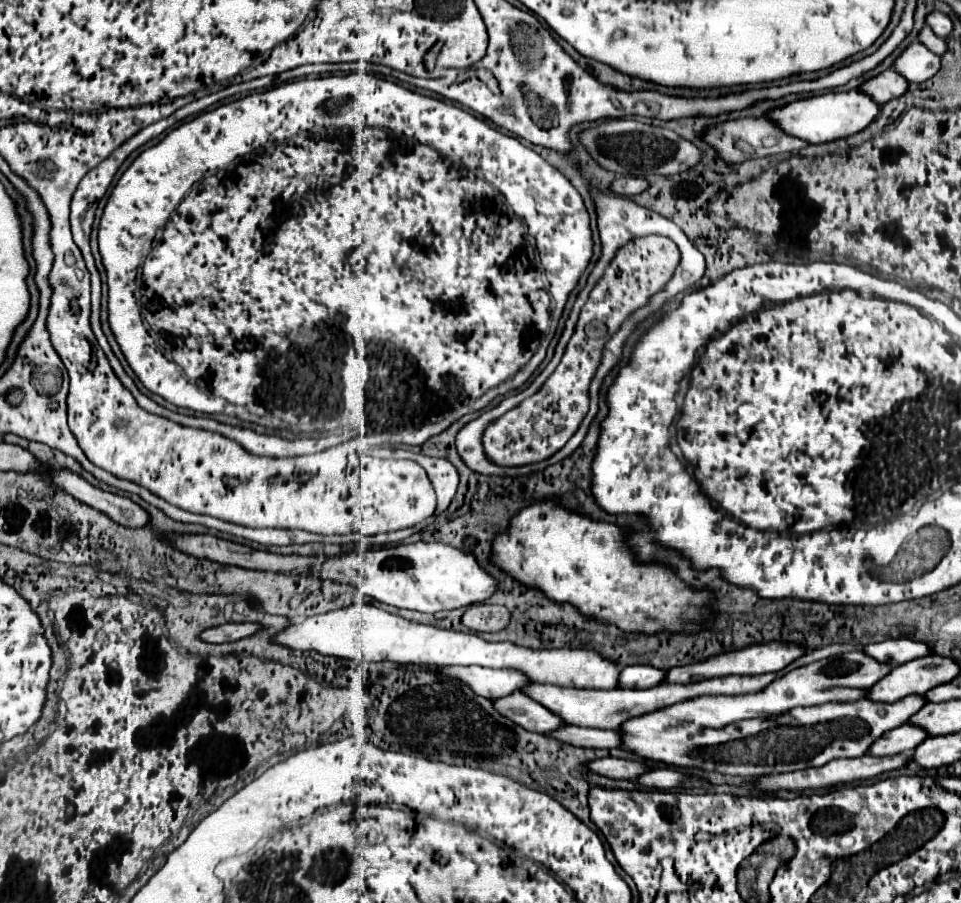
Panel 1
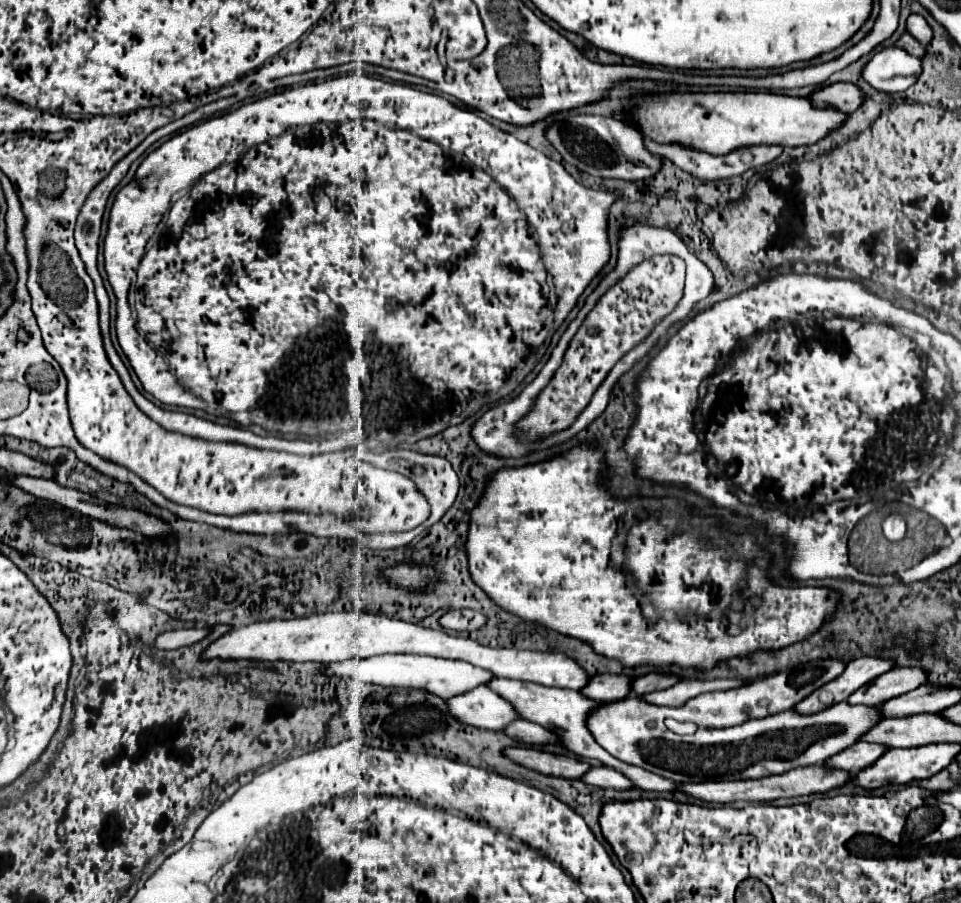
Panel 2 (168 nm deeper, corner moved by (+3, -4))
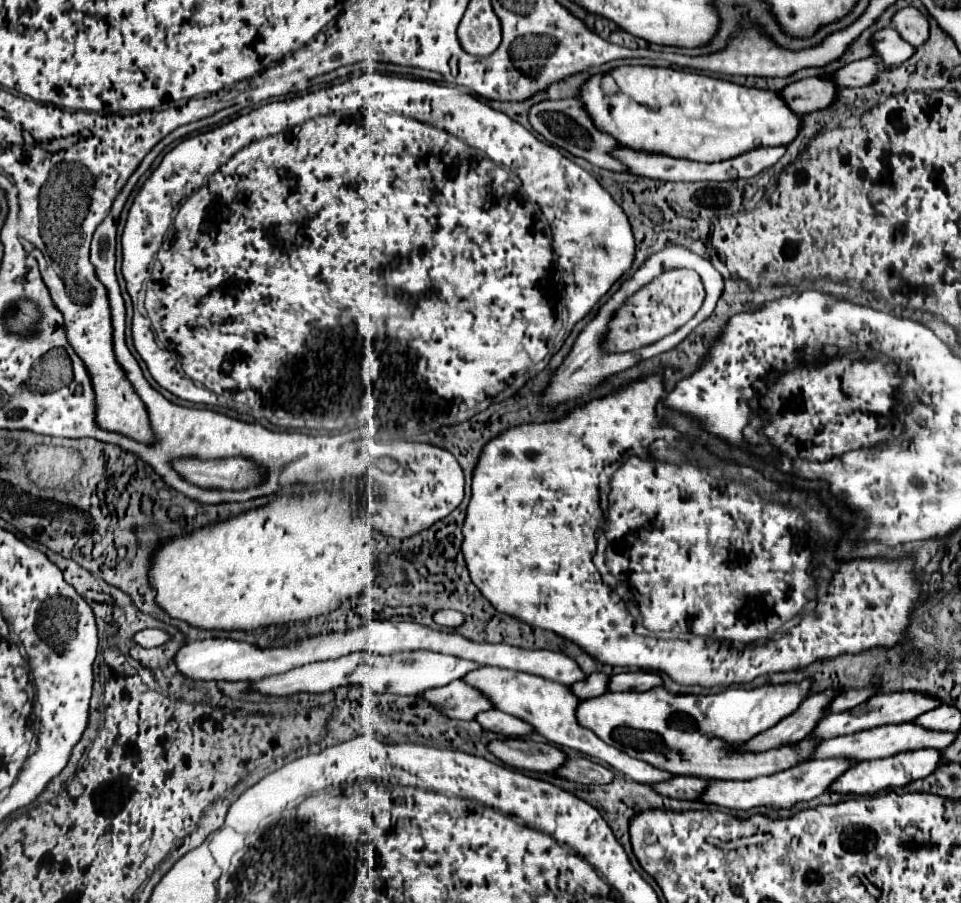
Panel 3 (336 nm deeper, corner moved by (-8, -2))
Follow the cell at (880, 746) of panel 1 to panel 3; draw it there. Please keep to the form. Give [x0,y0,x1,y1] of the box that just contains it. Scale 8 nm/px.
[699,759,855,811]

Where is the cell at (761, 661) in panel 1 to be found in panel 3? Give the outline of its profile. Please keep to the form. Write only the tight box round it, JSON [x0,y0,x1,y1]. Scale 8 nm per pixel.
[609,671,661,691]

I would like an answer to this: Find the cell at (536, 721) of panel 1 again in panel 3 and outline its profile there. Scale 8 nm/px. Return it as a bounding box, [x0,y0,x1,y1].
[417,681,493,721]

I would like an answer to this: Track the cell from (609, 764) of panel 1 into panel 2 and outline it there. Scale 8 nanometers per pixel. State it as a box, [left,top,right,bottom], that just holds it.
[504,747,590,779]

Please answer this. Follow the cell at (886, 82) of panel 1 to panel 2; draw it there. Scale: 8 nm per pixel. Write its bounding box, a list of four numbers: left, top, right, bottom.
[810,83,866,113]

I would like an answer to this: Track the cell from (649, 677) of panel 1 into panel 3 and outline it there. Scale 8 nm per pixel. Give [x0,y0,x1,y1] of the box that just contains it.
[571,673,609,699]

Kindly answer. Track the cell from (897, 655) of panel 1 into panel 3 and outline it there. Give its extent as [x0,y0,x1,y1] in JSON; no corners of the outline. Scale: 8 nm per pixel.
[731,691,835,751]

